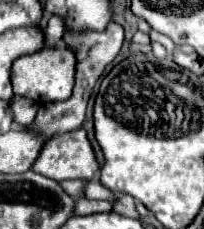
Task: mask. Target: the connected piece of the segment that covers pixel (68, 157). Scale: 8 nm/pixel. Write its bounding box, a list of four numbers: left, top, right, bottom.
[33,128,99,180]

